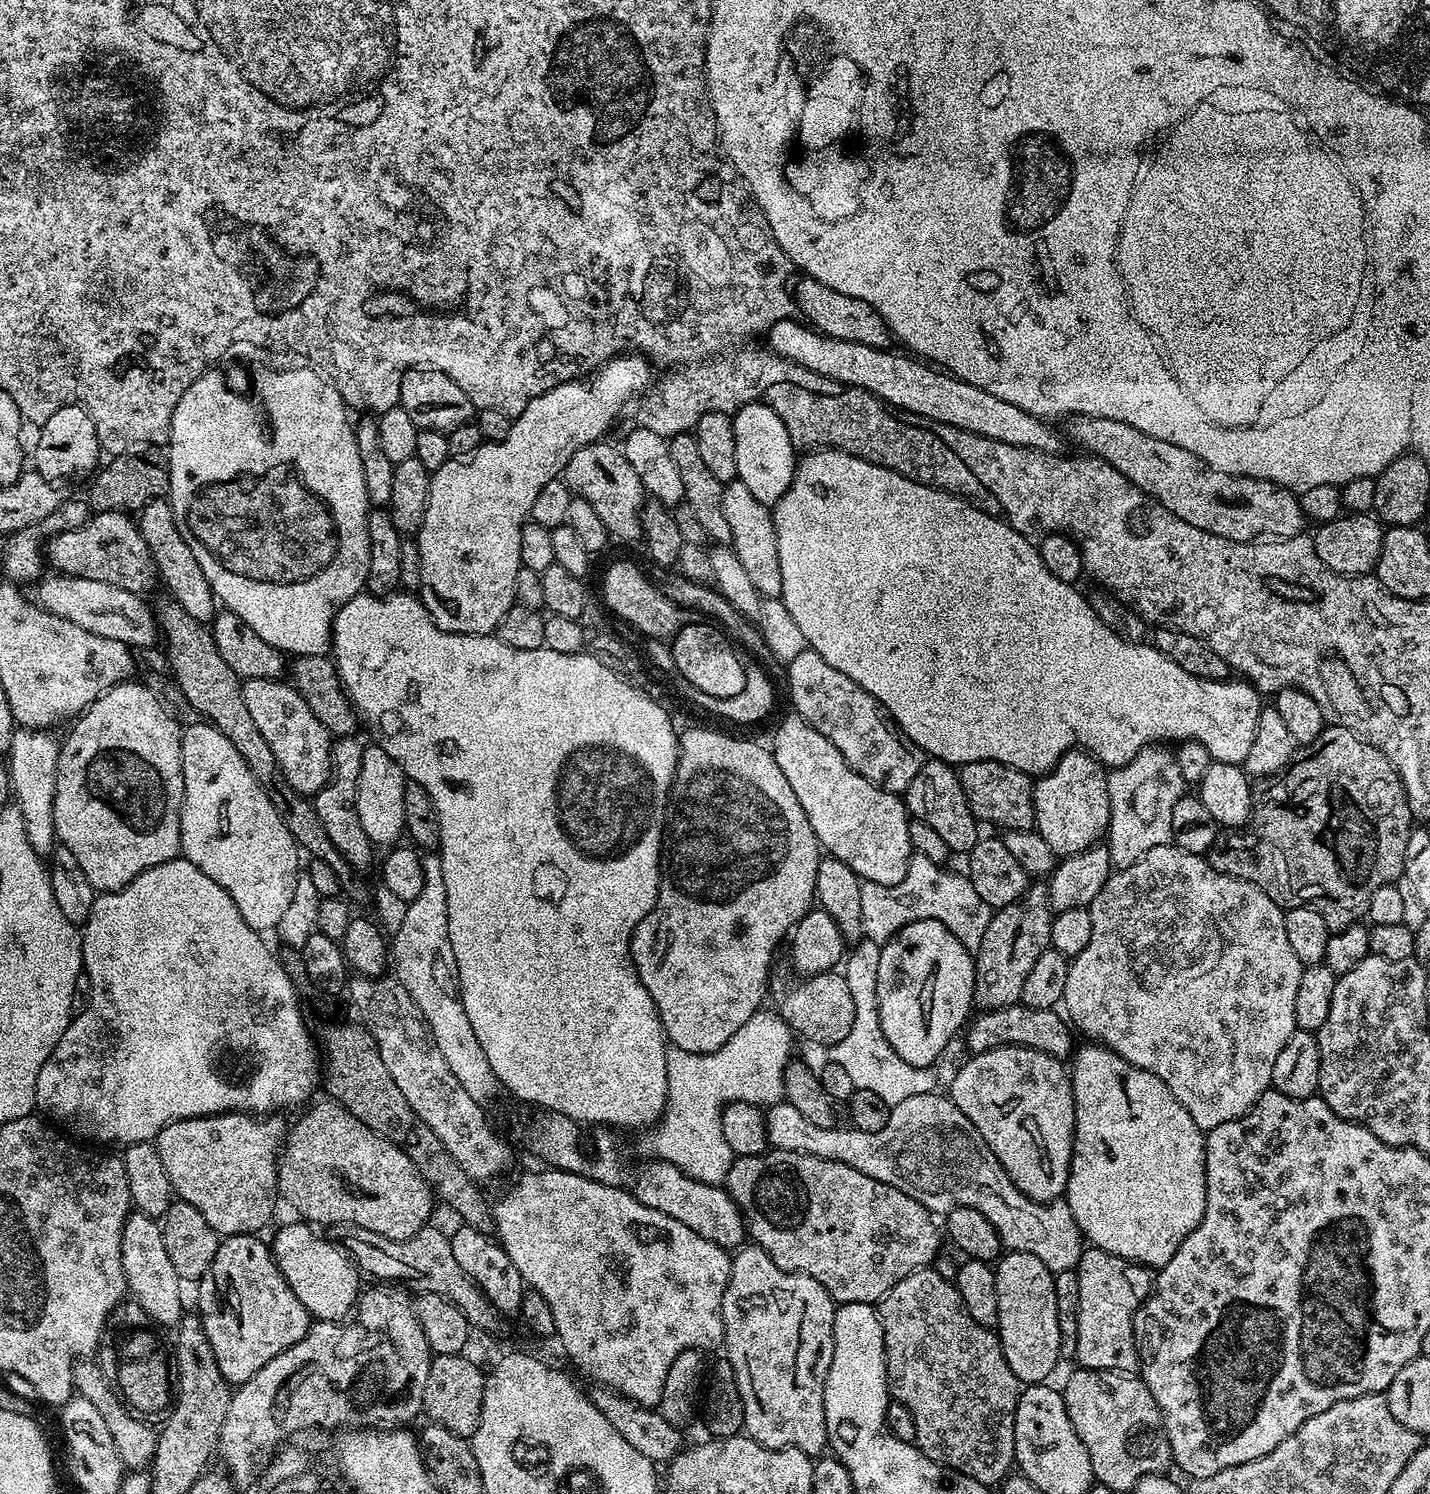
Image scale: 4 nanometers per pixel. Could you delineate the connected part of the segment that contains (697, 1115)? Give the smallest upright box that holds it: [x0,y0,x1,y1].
[647,1010,794,1185]

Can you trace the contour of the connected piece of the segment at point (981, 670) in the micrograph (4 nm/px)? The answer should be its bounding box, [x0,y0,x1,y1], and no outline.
[772,448,1262,774]

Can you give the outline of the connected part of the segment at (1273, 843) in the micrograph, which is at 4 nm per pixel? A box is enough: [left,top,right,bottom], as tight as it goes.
[1206,727,1414,932]

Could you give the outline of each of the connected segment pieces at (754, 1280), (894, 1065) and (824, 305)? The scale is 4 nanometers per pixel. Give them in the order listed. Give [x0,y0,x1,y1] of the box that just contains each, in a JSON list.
[[722,1246,838,1457],[830,938,937,1105],[794,275,889,348]]

